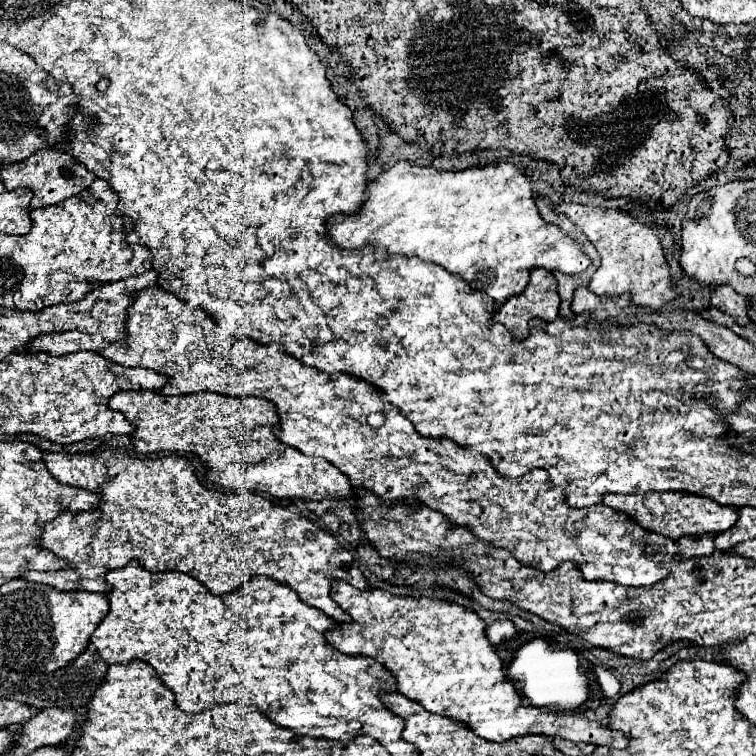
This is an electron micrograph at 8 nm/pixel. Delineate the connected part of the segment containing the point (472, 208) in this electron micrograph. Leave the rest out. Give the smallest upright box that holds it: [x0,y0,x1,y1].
[327,162,591,304]

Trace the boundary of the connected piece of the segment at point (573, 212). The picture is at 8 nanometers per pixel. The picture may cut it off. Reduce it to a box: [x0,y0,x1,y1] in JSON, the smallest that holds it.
[555,204,677,310]

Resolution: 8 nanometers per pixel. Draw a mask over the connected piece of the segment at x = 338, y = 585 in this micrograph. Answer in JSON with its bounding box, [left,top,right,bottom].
[327,582,629,750]

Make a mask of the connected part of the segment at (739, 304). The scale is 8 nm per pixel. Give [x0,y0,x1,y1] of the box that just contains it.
[711,284,749,326]

